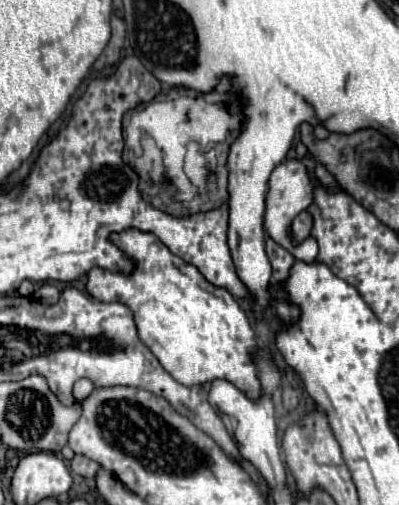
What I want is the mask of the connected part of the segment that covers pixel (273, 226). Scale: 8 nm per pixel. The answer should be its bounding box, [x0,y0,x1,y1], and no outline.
[264,160,318,262]

